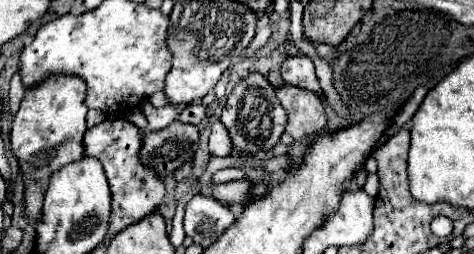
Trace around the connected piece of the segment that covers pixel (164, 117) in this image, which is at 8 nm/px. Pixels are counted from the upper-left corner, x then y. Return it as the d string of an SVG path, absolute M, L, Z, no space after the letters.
M148 100L142 104L142 114L148 120L148 128L160 130L166 128L170 122L176 120L176 116L184 110L186 106L164 106L164 108L154 108Z

